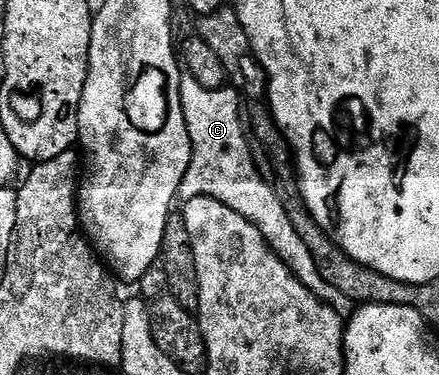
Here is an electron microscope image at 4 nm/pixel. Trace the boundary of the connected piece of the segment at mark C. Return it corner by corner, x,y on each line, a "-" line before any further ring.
189,76
182,79
182,107
184,120
188,124
190,137
190,163
188,172
184,172
182,183
178,189
177,201
185,204
197,198
215,198
220,204
228,204
232,212
240,212
244,220
248,220
264,236
264,240
278,253
280,260
289,266
293,274
312,291
321,302
327,302
333,310
346,316
351,313
352,303
344,292
332,288
324,276
320,276
320,268
316,268
316,260
308,253
308,247
296,228
292,228
292,220
288,220
288,212
284,212
284,204
280,204
280,196
272,192
272,184
264,180
254,162
254,151
248,137
244,121
244,106
237,89
223,88
209,90

